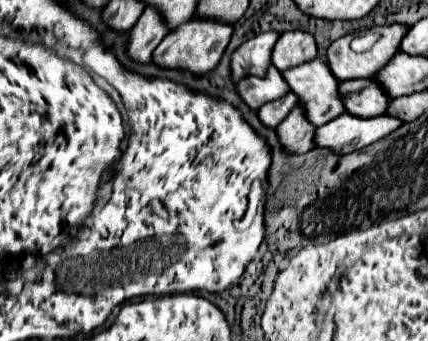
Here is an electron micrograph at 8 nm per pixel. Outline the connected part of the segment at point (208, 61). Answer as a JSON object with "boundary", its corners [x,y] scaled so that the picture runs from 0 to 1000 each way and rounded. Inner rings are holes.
{"boundary":[[[451,47],[386,106],[386,117],[357,152],[357,182],[381,199],[423,199],[423,205],[442,205],[451,217],[484,217],[516,176],[535,117],[540,117],[540,100],[544,100],[544,76],[530,65]]]}

